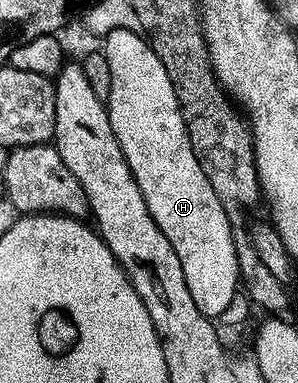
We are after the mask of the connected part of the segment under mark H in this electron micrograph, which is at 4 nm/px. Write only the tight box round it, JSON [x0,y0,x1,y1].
[104,30,242,321]

